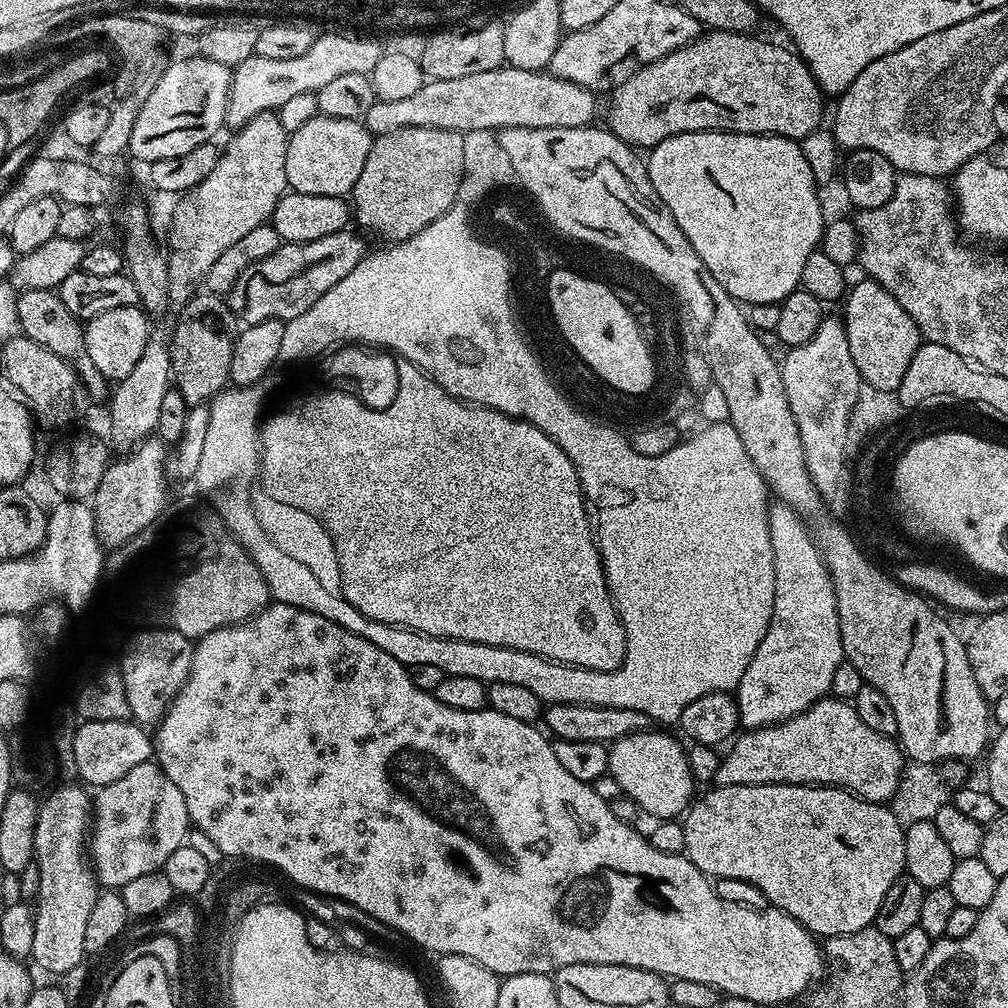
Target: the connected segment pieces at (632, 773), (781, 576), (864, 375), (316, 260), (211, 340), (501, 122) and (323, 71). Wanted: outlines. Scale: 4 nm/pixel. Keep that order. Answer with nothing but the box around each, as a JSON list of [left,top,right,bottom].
[[607,731,694,821],[734,503,845,730],[842,278,922,393],[234,228,367,325],[170,298,233,404],[366,66,597,137],[226,32,384,129]]

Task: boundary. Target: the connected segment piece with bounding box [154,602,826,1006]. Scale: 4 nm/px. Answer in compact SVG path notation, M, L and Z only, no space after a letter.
M275 602L269 603L267 608L263 608L259 616L254 616L250 620L244 620L241 624L231 624L225 628L214 630L210 634L199 637L192 653L192 669L188 675L188 681L182 686L180 693L174 698L174 702L168 707L168 712L160 719L160 723L154 732L154 760L159 764L160 769L182 790L182 798L186 798L186 810L188 811L189 821L194 825L195 831L204 832L206 838L214 841L214 846L218 846L221 857L245 856L248 860L261 860L264 864L273 864L276 868L281 868L290 879L301 889L309 892L319 893L323 897L335 898L348 901L358 908L372 915L381 923L387 925L393 932L401 932L404 936L409 936L420 948L429 948L435 954L458 954L486 966L486 970L496 973L503 978L514 974L534 974L542 972L554 974L562 966L571 964L609 964L610 966L630 966L638 970L650 970L657 972L658 975L672 980L689 980L690 982L706 982L711 988L715 988L717 993L725 997L737 996L743 1000L754 1002L757 1006L764 1004L784 1004L787 1000L803 997L825 975L826 956L818 945L817 937L813 936L807 928L803 928L790 914L771 906L764 908L747 908L738 901L723 900L718 893L712 889L713 881L704 873L700 872L692 865L692 861L687 855L681 854L662 854L662 850L654 850L654 846L648 837L641 836L635 831L633 826L616 818L611 809L609 801L598 798L594 794L591 783L587 780L574 778L574 774L569 774L564 767L558 763L558 758L552 749L553 741L549 739L543 731L539 732L536 724L518 722L518 718L506 718L506 714L498 714L491 708L483 708L481 712L471 712L470 710L453 710L450 706L442 706L438 698L426 690L418 690L414 682L410 682L410 674L407 667L398 662L398 658L390 658L386 650L378 650L374 642L330 622L330 618L322 618L322 614L310 614L310 610L298 610L298 606L286 606Z

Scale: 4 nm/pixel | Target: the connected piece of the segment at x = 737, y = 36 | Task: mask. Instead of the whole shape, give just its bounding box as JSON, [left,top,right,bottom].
[607,30,825,150]

